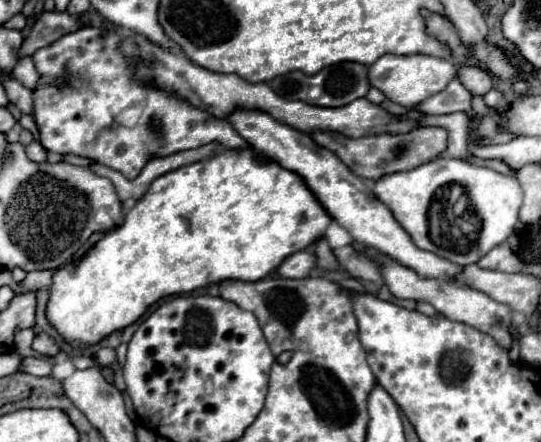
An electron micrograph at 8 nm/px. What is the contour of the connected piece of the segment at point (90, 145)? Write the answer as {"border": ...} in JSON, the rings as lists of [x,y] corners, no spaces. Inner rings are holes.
{"border":[[[95,27],[67,33],[53,45],[35,51],[33,61],[41,73],[39,87],[35,89],[39,143],[47,151],[93,159],[121,171],[127,179],[135,179],[151,157],[167,157],[213,141],[235,151],[249,147],[227,119],[211,117],[211,113],[193,109],[177,97],[167,97],[159,89],[145,89],[133,81],[127,69],[127,57],[135,55],[137,45],[133,37],[121,37],[119,33],[107,33]],[[63,75],[71,77],[69,87],[57,89],[53,81]]]}

